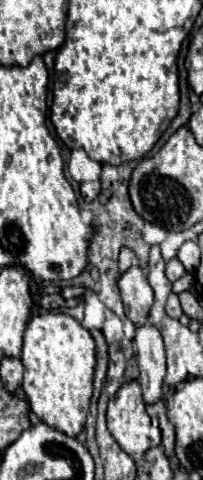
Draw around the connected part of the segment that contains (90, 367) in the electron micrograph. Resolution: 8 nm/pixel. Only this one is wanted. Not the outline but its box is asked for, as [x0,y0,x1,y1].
[20,313,96,437]

